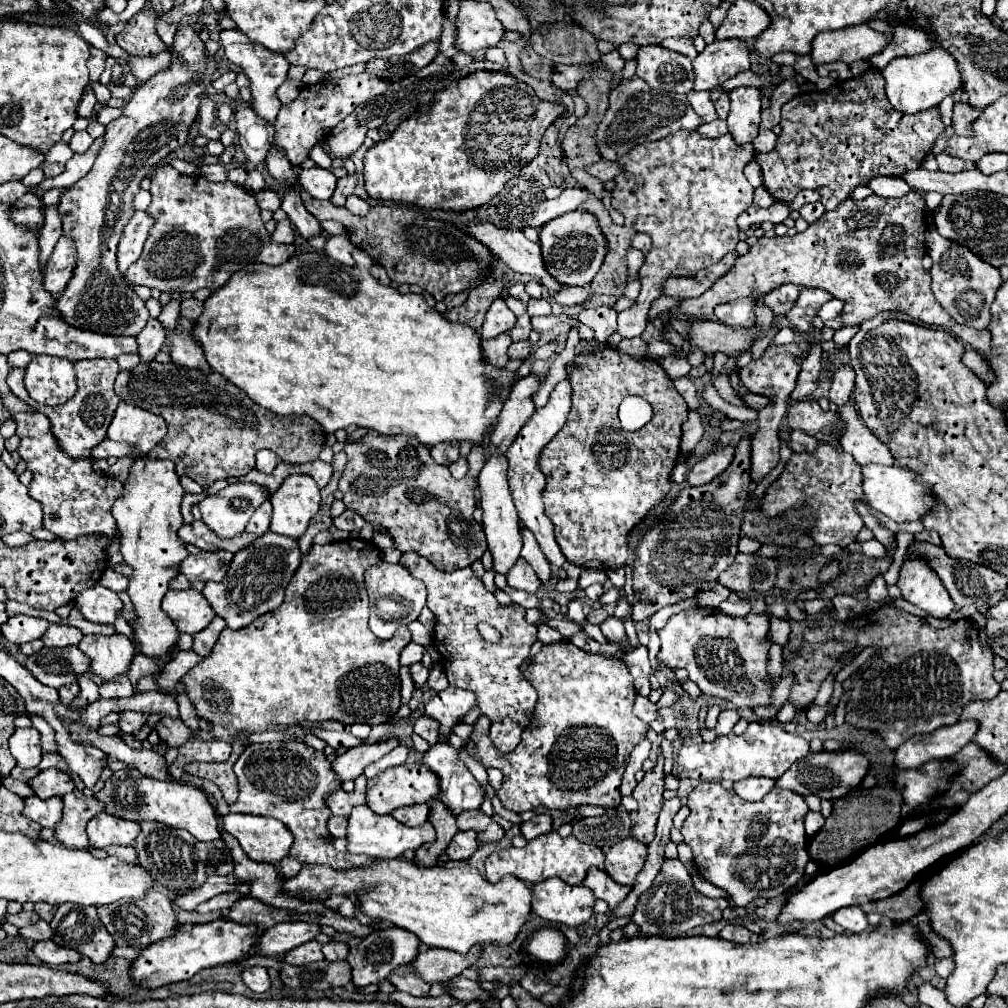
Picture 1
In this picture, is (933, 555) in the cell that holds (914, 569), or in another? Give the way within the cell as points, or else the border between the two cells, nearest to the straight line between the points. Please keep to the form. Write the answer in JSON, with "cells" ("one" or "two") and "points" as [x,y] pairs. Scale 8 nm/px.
{"cells":"two","points":[[911,557],[921,557],[922,561],[925,561],[937,573],[956,606]]}

